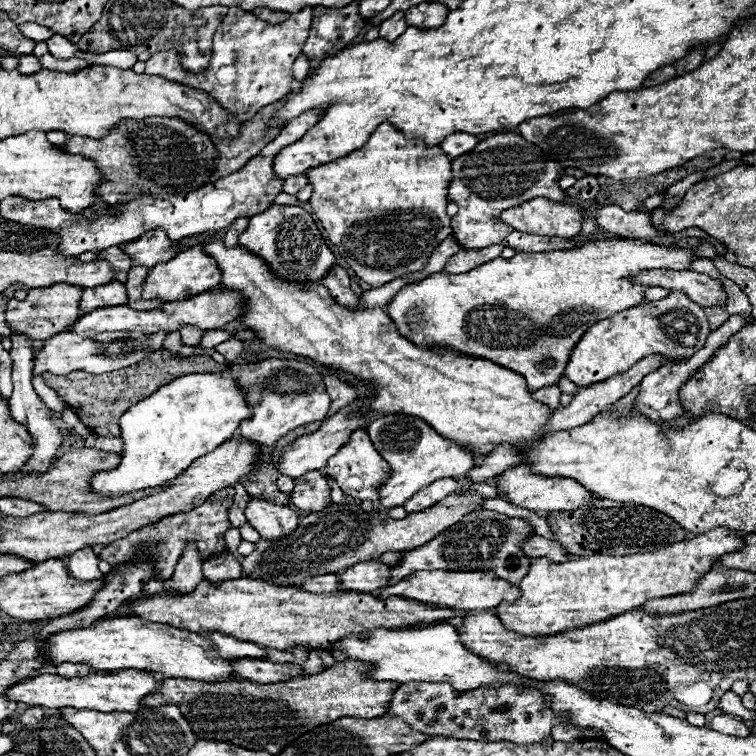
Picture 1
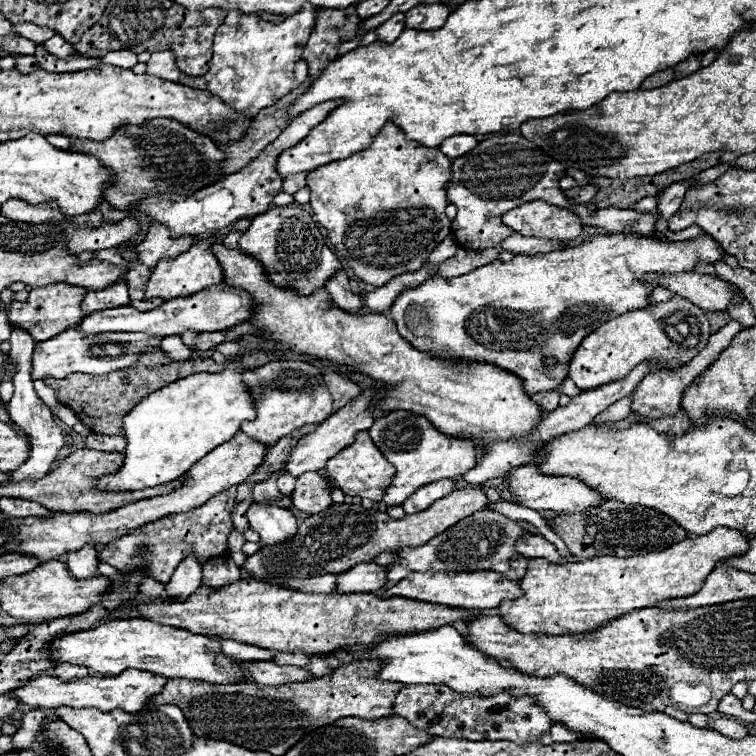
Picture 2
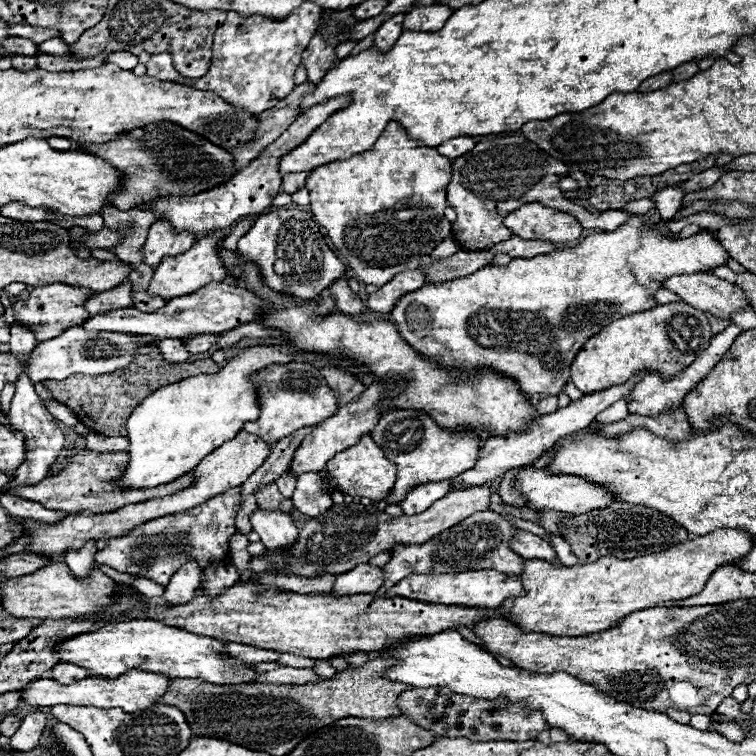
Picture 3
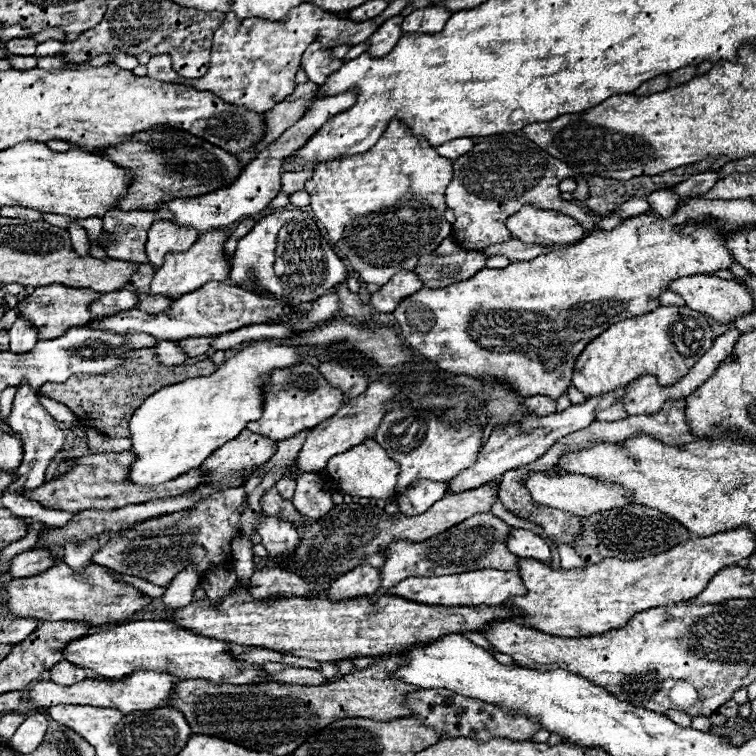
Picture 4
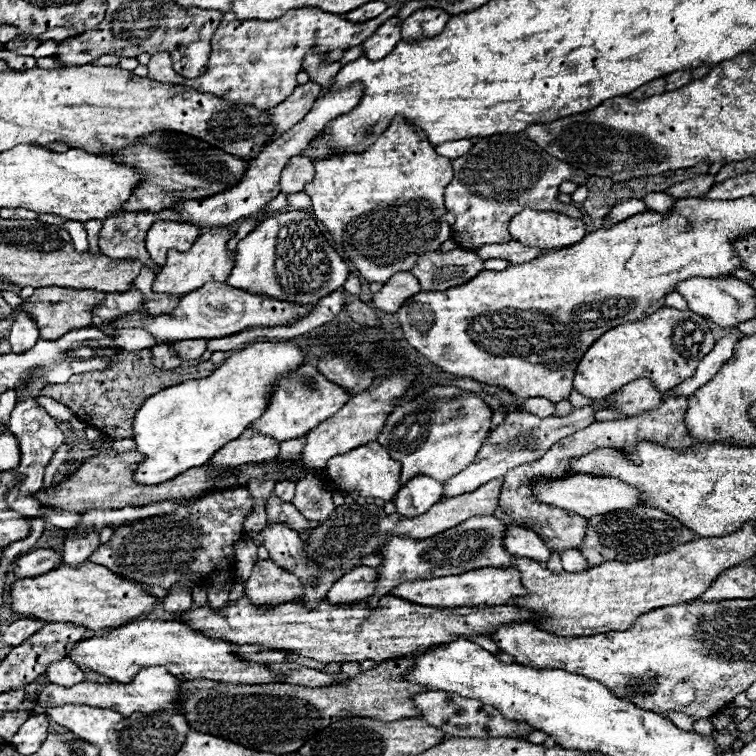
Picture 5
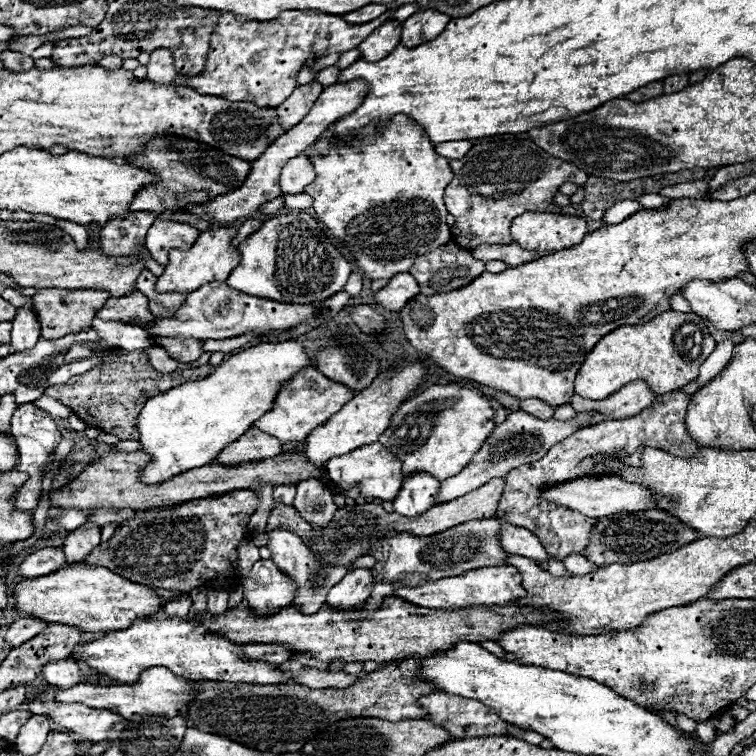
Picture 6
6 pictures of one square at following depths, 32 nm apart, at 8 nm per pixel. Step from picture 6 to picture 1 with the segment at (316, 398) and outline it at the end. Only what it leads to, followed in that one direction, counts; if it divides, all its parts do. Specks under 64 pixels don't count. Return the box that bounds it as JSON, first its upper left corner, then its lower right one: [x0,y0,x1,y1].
[230,358,330,446]

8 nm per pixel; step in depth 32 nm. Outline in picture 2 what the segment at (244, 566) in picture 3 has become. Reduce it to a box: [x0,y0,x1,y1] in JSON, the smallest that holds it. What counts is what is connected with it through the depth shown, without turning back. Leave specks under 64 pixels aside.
[228,530,246,568]

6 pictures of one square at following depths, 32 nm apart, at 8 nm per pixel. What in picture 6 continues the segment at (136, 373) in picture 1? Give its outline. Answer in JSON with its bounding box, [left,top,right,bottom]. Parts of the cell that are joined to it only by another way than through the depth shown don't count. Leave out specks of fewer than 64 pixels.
[44,350,214,440]

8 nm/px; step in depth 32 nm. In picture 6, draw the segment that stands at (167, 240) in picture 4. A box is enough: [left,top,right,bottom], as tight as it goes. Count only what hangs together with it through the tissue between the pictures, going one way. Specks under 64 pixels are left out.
[146,220,200,266]

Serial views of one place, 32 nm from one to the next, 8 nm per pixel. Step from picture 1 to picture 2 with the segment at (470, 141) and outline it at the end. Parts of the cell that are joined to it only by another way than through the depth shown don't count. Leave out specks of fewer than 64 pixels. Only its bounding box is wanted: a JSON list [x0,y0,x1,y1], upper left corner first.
[438,134,478,158]

